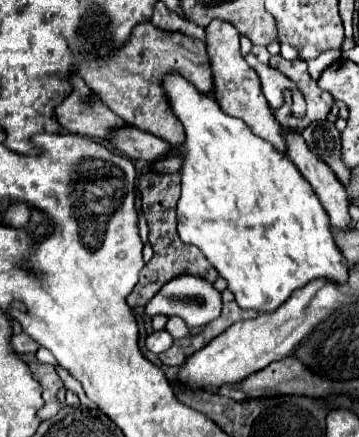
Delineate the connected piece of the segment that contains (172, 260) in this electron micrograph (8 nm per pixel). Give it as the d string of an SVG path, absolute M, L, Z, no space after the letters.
M148 172L140 176L138 180L138 190L140 190L140 200L142 200L142 212L146 216L148 228L150 228L150 244L154 250L154 258L142 268L140 280L134 286L134 290L128 296L128 304L134 306L146 306L154 294L174 276L180 274L194 274L200 276L208 282L214 282L218 272L212 268L212 264L206 260L206 256L190 244L184 244L176 232L176 202L180 198L180 174L158 174L158 172Z

